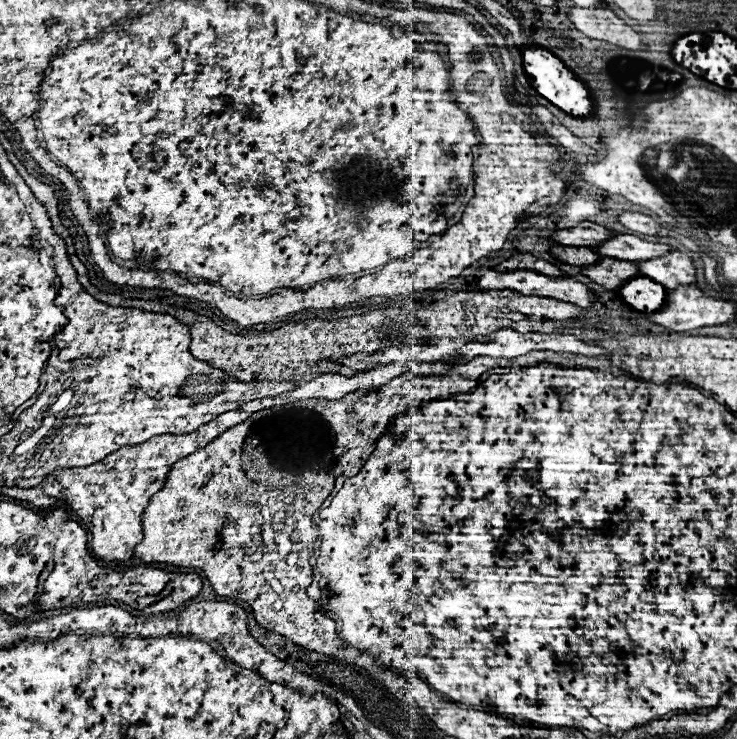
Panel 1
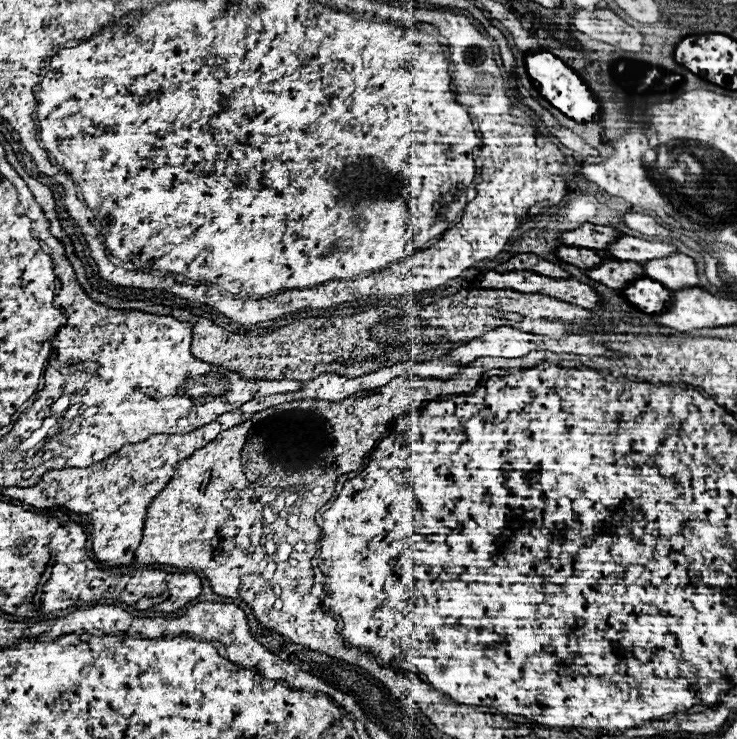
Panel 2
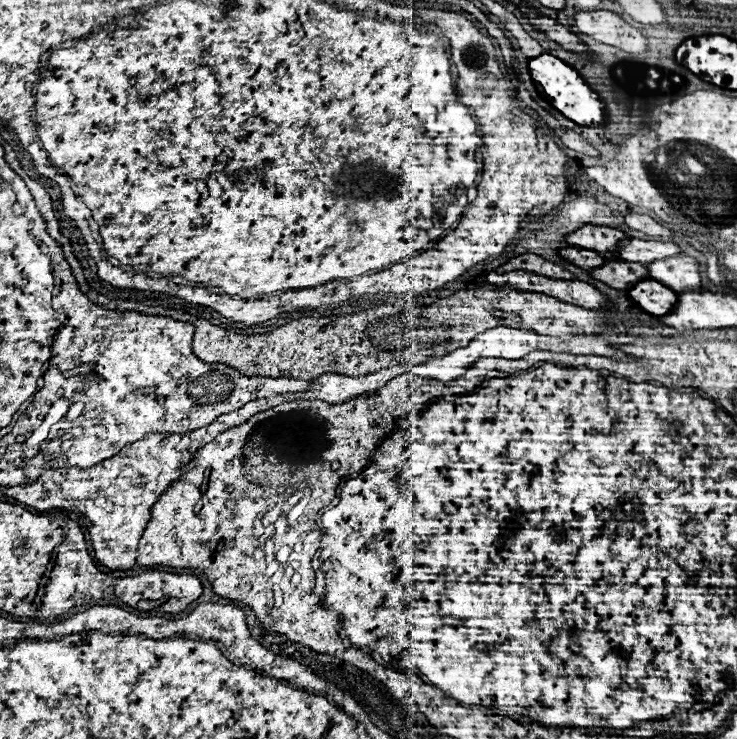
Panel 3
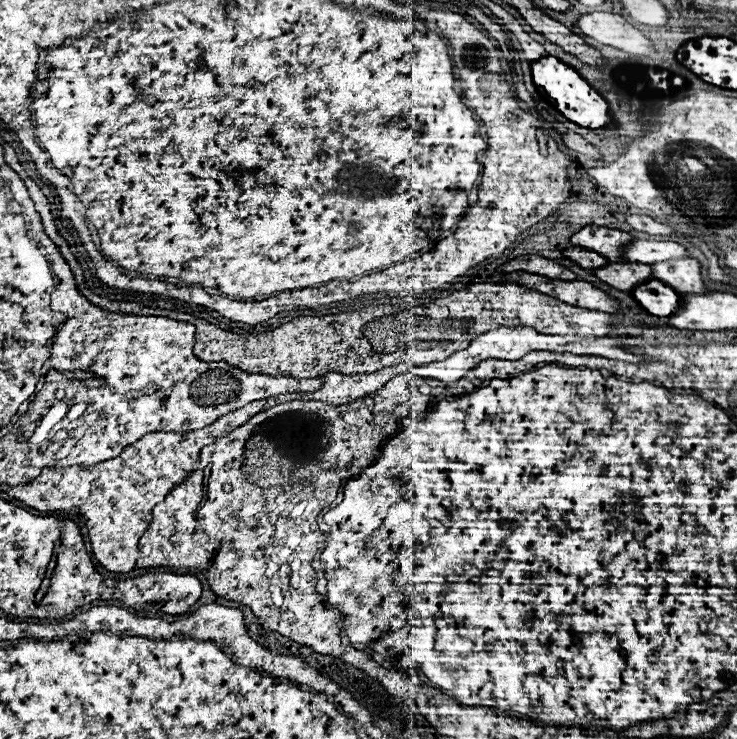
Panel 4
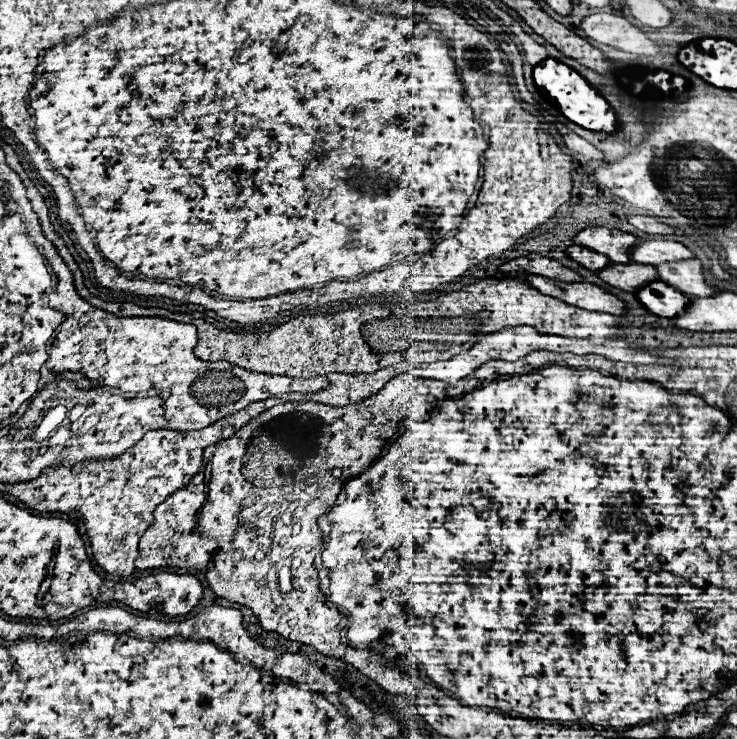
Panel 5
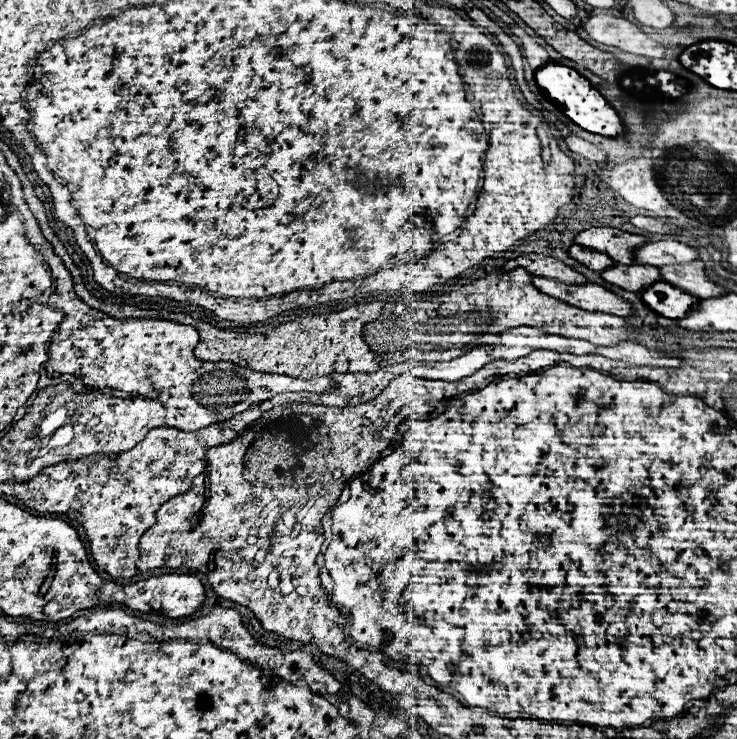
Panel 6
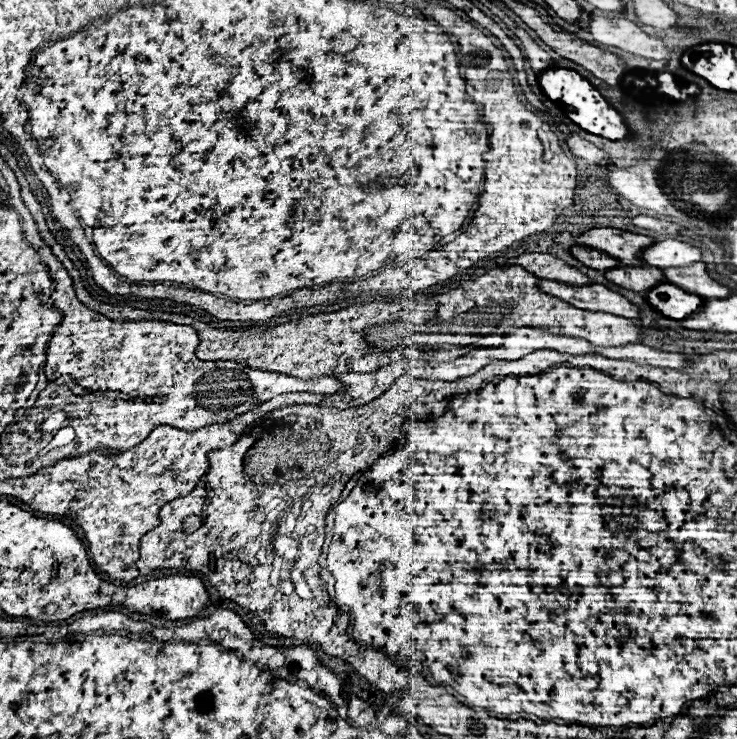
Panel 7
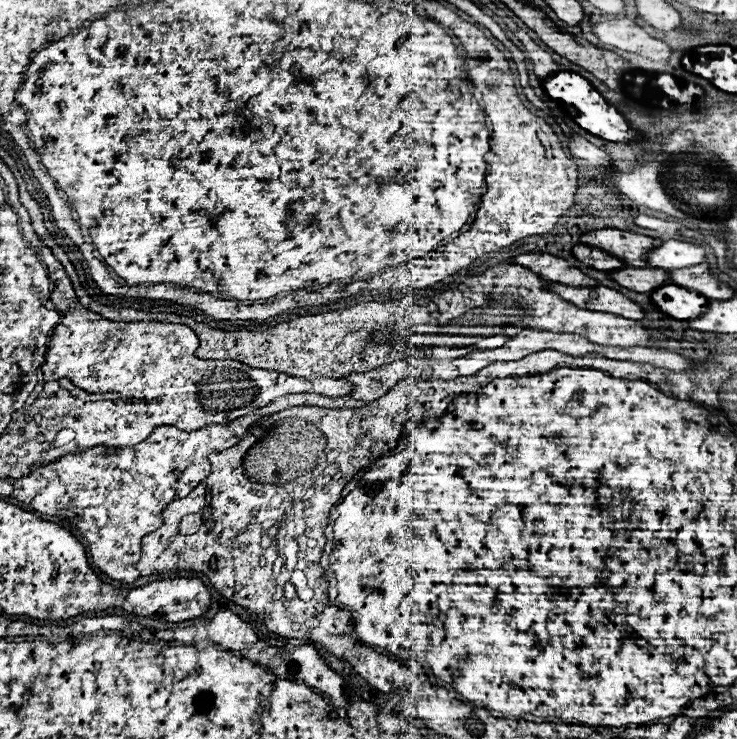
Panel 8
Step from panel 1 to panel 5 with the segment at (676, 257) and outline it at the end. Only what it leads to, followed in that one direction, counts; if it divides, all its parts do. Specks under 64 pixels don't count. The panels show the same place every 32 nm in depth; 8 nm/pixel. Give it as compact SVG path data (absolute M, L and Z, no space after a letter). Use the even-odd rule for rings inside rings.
M684 260L678 264L660 264L658 276L662 282L666 282L666 284L670 284L670 286L674 286L690 296L708 298L708 296L714 296L720 292L718 288L710 286L704 280L700 260Z

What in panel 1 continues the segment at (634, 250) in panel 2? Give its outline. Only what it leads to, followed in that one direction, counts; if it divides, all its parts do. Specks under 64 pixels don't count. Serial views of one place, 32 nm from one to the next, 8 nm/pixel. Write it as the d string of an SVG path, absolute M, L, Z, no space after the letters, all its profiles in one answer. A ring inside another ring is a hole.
M616 234L610 238L602 248L596 248L600 256L606 258L616 258L616 260L628 260L628 262L644 262L650 258L664 256L672 252L674 248L668 244L658 244L658 242L648 242L630 234Z

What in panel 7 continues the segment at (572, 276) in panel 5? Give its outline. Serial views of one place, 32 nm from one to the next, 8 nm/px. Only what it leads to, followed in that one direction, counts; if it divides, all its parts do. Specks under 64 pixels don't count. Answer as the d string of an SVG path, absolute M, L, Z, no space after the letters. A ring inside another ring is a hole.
M520 254L518 258L508 260L508 266L514 266L514 264L524 266L528 272L544 280L558 280L562 284L574 284L574 286L594 284L586 274L578 272L576 268L568 266L564 260L550 254Z

